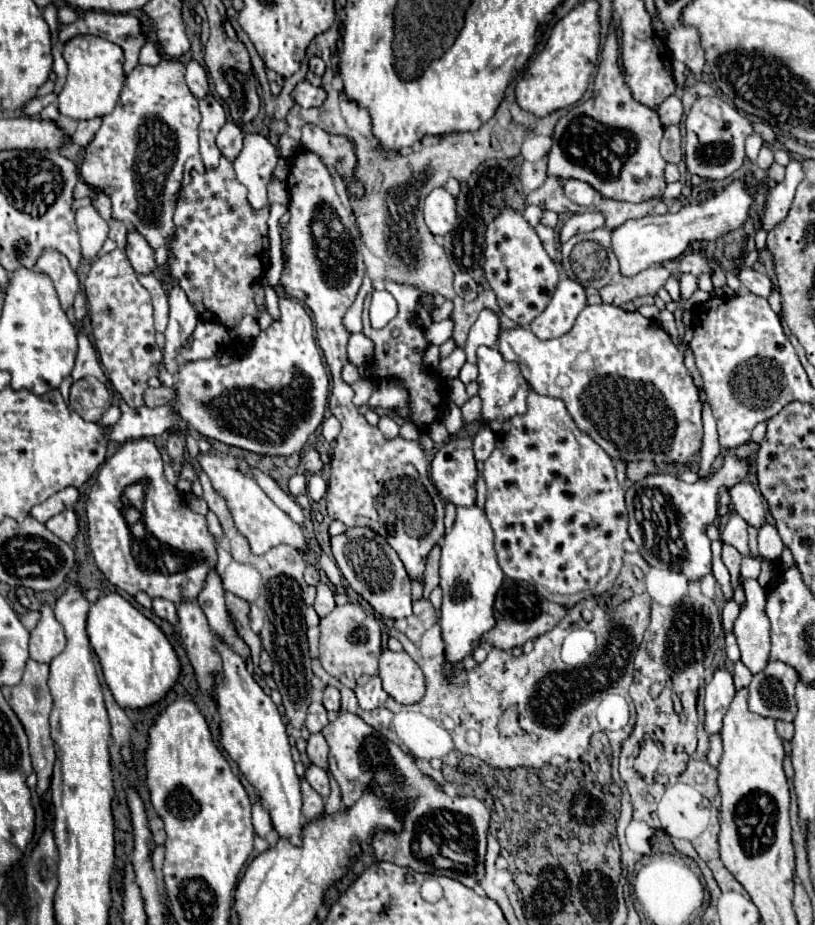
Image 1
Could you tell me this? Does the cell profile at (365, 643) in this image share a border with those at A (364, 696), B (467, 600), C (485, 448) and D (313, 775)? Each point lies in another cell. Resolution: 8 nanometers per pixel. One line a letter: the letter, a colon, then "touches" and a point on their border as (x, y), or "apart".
A: touches (364, 675)
B: apart
C: apart
D: apart

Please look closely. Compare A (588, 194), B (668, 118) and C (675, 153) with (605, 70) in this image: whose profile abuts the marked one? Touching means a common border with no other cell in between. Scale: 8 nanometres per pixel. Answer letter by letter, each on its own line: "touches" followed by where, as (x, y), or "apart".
A: touches (583, 181)
B: touches (659, 119)
C: touches (660, 147)

